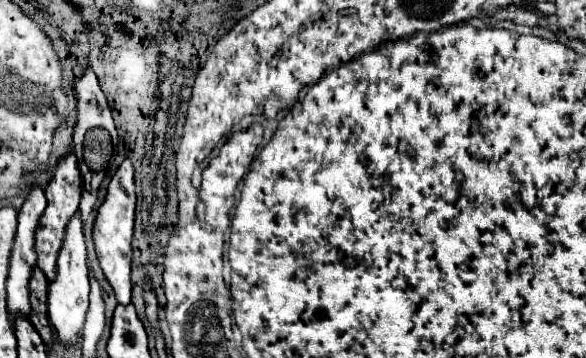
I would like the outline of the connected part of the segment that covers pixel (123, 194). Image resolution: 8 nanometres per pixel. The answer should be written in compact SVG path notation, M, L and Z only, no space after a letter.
M123 160L119 170L109 182L107 188L107 198L99 206L97 220L93 226L93 240L95 240L95 250L99 256L99 264L103 268L105 278L115 290L117 302L127 306L131 302L131 240L133 240L133 222L135 222L135 168L131 160Z

